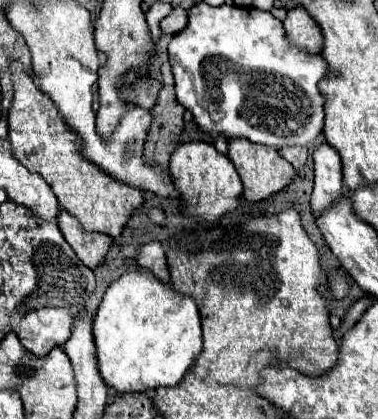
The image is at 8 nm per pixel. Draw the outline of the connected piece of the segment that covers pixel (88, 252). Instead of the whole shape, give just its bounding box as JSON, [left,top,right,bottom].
[57,211,113,269]

